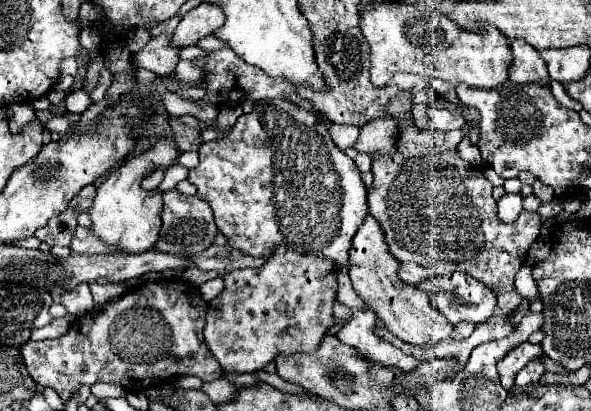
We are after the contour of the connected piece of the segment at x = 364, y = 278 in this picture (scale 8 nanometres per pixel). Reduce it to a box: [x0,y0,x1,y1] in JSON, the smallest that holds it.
[348,214,452,346]

